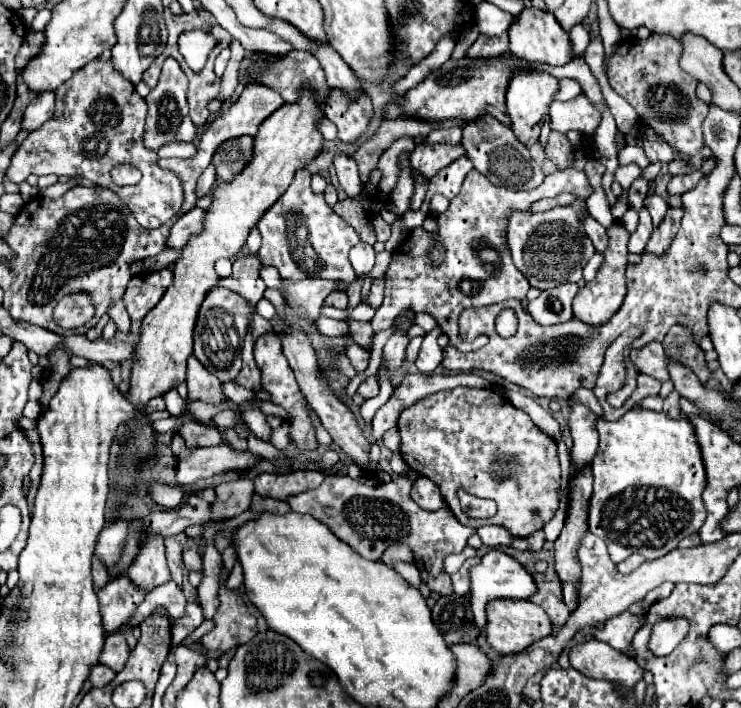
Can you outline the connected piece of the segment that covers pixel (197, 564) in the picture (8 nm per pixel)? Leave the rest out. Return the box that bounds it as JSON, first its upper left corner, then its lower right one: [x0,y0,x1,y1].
[184,548,202,570]

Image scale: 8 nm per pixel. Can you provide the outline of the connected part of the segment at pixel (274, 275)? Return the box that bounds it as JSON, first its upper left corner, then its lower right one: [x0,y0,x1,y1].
[262,268,284,294]

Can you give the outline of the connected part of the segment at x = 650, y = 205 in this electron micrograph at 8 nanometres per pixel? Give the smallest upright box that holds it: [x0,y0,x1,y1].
[644,194,668,226]

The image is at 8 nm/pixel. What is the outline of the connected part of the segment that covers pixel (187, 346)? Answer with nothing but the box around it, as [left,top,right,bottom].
[128,90,322,404]

